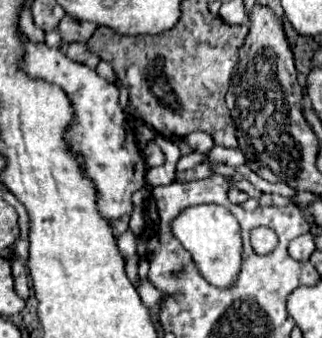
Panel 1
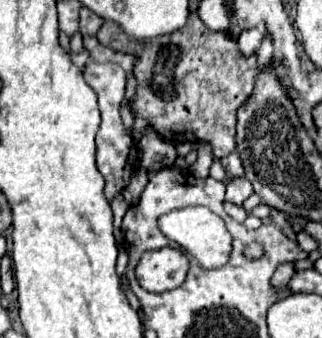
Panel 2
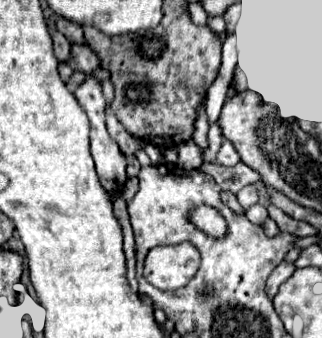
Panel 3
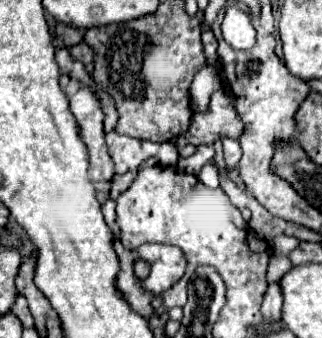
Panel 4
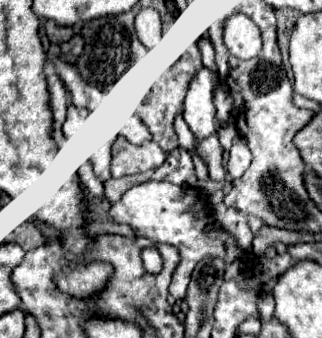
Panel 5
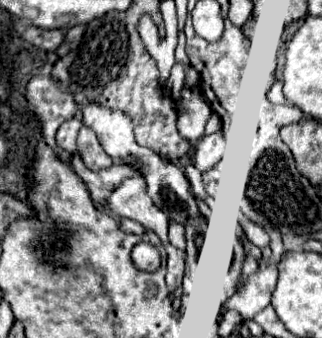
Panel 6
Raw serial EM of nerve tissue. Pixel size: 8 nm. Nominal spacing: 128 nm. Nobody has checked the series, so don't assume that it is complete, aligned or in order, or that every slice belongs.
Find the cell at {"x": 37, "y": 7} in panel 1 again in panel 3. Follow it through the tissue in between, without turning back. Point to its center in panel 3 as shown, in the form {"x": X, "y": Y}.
{"x": 62, "y": 44}

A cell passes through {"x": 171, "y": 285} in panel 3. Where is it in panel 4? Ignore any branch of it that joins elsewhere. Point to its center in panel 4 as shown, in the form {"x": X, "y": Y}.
{"x": 168, "y": 264}

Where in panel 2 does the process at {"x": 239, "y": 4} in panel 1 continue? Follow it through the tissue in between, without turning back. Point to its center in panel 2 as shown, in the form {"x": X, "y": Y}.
{"x": 250, "y": 42}

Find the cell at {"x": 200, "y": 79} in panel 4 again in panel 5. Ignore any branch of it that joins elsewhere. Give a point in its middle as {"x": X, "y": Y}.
{"x": 206, "y": 49}

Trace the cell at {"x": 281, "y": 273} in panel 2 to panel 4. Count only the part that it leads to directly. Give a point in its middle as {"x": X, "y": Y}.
{"x": 272, "y": 311}

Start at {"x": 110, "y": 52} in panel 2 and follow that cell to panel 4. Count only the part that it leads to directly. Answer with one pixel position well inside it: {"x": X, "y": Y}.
{"x": 82, "y": 52}

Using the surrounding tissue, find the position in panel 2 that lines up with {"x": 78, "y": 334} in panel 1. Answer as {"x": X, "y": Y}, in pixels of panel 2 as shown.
{"x": 61, "y": 325}

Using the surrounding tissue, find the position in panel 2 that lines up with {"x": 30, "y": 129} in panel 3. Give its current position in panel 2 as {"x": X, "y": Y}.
{"x": 34, "y": 110}

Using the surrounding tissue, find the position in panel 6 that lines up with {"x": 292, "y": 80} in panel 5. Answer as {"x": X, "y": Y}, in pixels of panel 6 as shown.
{"x": 288, "y": 73}

